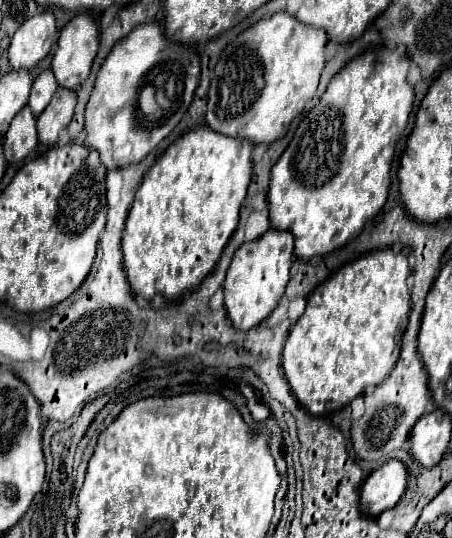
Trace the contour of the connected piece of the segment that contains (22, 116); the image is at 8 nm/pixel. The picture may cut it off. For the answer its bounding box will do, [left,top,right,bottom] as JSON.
[4,107,38,163]

